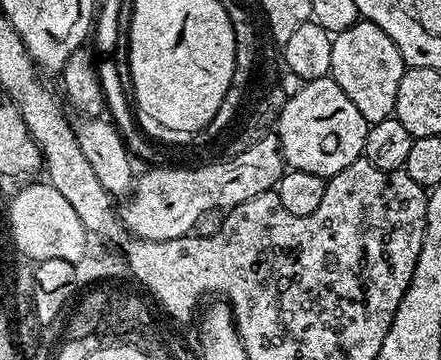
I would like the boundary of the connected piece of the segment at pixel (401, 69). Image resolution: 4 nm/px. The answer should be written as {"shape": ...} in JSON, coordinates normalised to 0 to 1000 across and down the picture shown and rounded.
{"shape":[[[814,58],[753,106],[753,181],[746,217],[780,247],[780,261],[825,325],[832,347],[887,328],[898,292],[898,247],[907,247],[907,214],[921,200],[921,172],[907,158],[907,136],[853,69]]]}

